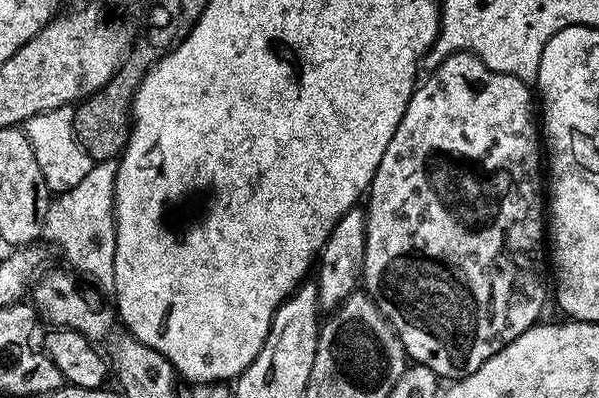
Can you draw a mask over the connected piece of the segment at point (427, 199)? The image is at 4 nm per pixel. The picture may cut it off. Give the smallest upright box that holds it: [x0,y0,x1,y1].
[361,52,549,380]

